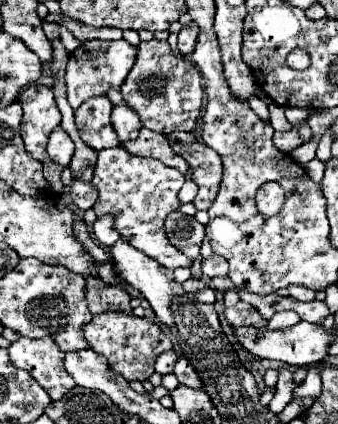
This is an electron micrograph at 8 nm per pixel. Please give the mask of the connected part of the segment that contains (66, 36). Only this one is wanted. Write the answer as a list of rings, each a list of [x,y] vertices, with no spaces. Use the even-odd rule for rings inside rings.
[[[58,25],[58,31],[60,31],[60,41],[64,43],[66,51],[68,51],[68,53],[72,53],[72,51],[80,45],[80,41],[78,41],[78,39],[76,39],[76,37],[74,37],[74,35],[64,27],[64,25]]]

